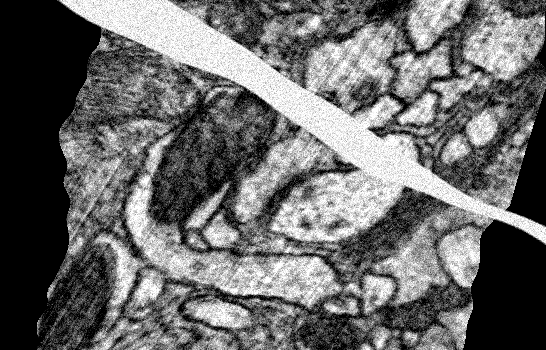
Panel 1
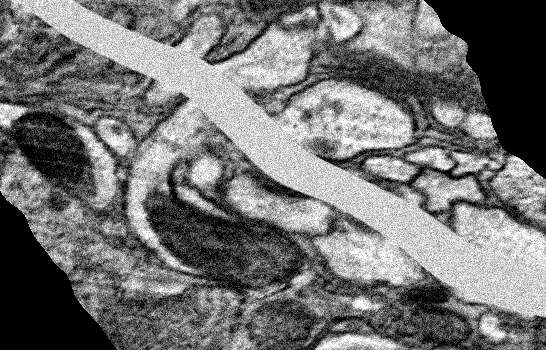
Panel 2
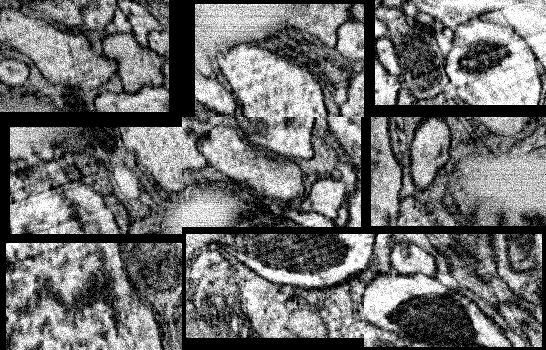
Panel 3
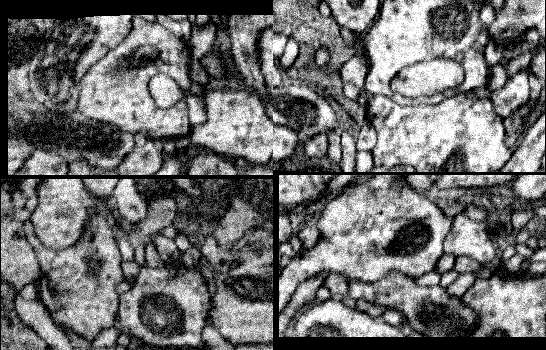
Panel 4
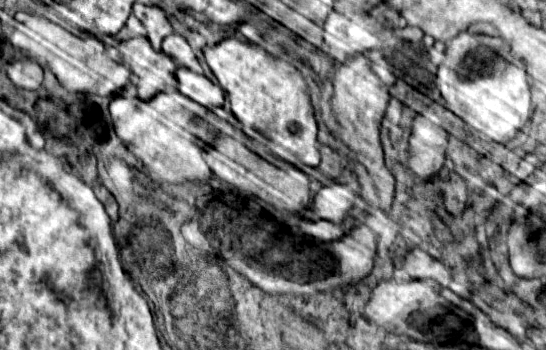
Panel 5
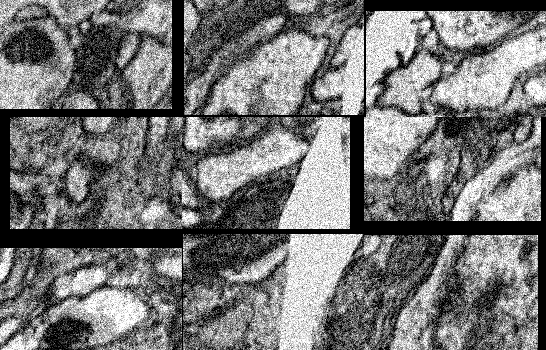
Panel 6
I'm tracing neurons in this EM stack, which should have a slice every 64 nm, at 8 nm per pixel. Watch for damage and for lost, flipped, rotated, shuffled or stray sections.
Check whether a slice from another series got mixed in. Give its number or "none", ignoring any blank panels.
4

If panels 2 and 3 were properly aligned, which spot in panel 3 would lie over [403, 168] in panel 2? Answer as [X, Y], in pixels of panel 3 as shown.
[204, 87]

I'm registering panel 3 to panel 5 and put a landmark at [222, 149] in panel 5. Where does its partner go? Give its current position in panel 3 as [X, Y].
[218, 142]

